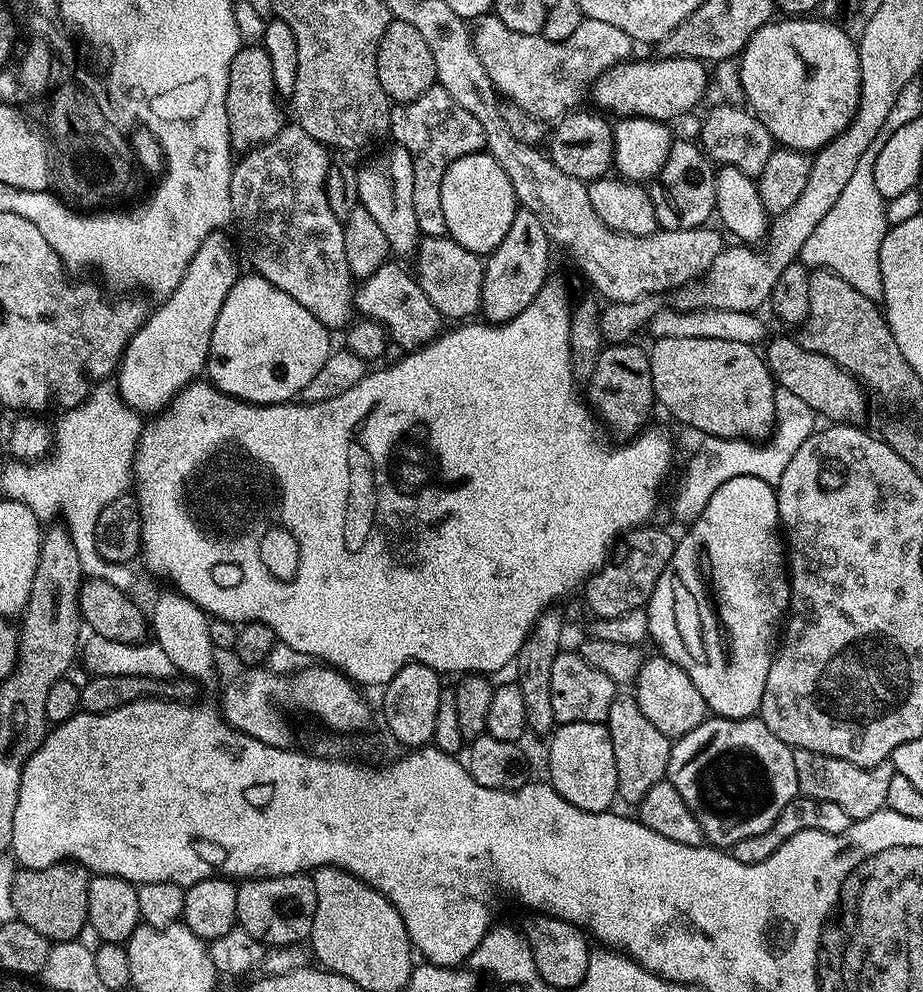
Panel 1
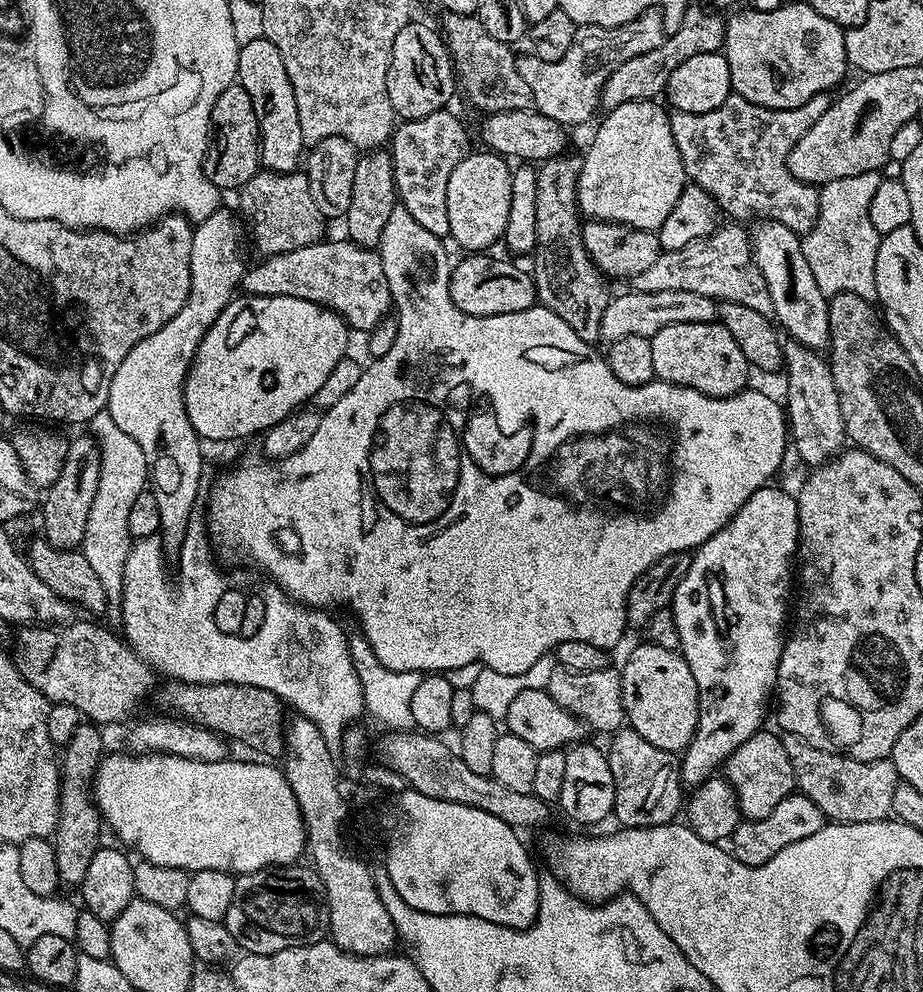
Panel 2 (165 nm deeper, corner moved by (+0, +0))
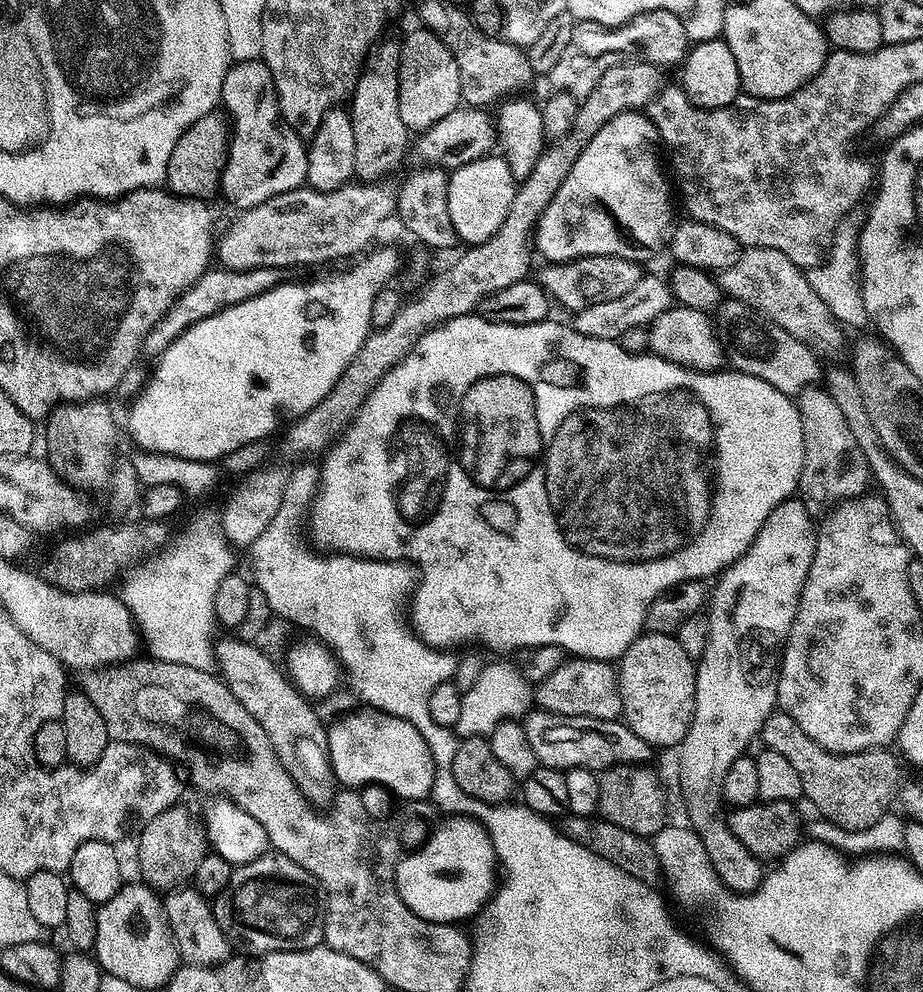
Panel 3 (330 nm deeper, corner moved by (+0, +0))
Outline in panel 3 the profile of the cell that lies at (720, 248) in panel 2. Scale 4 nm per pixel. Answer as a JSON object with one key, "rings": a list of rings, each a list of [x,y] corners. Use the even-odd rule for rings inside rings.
{"rings":[[[744,248],[740,257],[731,266],[719,273],[718,281],[725,297],[750,306],[759,312],[764,319],[772,320],[778,326],[782,326],[782,330],[786,330],[786,334],[794,334],[794,338],[798,338],[802,343],[813,350],[816,349],[819,353],[834,351],[844,340],[843,334],[840,333],[842,330],[841,322],[832,315],[822,298],[811,288],[811,282],[805,269],[799,268],[790,258],[786,258],[786,254],[782,254],[782,250]]]}

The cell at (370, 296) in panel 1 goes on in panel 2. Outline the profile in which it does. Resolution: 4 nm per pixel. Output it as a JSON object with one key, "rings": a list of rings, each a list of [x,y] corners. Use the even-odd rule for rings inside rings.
{"rings":[[[325,238],[319,240],[317,244],[311,244],[310,246],[302,246],[298,250],[293,252],[283,252],[277,256],[269,256],[267,258],[261,259],[261,264],[256,264],[247,269],[244,274],[242,281],[242,288],[245,293],[249,296],[269,296],[270,298],[302,298],[306,302],[314,302],[318,306],[323,308],[328,308],[332,312],[337,312],[339,316],[342,317],[344,323],[348,325],[349,329],[353,333],[360,332],[360,334],[367,334],[370,329],[374,326],[378,326],[384,321],[385,316],[389,315],[393,311],[394,305],[392,302],[392,295],[390,294],[390,286],[386,282],[386,270],[382,270],[382,258],[380,257],[379,251],[373,250],[371,248],[359,248],[357,244],[352,243],[351,240],[347,238],[341,238],[341,240],[331,240],[331,238]]]}

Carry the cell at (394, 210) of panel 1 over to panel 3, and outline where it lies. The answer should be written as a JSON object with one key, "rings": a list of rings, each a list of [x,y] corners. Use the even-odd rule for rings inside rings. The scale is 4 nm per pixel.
{"rings":[[[469,314],[447,320],[445,324],[424,332],[414,347],[380,379],[378,386],[374,386],[366,402],[362,402],[355,418],[348,423],[348,427],[340,433],[335,443],[323,453],[324,464],[319,465],[320,483],[310,501],[310,515],[306,520],[306,524],[312,527],[313,538],[326,548],[324,550],[332,554],[362,556],[365,560],[398,560],[415,566],[418,569],[418,579],[415,581],[414,591],[410,596],[410,605],[412,604],[410,628],[432,648],[456,650],[459,644],[485,644],[496,652],[516,652],[519,648],[531,650],[553,644],[576,658],[619,661],[624,651],[635,642],[637,636],[641,635],[649,606],[666,589],[687,580],[704,580],[712,575],[715,577],[725,568],[729,568],[752,545],[758,530],[762,530],[766,518],[770,518],[773,510],[783,500],[793,499],[794,493],[800,487],[804,447],[802,446],[802,422],[793,397],[774,390],[770,382],[762,382],[762,378],[754,378],[745,372],[735,370],[695,372],[689,368],[679,368],[676,364],[666,362],[660,356],[627,352],[615,340],[590,338],[586,334],[578,334],[576,328],[567,323],[555,324],[554,320],[549,318],[533,324],[499,324],[493,320],[486,320],[479,314]]]}

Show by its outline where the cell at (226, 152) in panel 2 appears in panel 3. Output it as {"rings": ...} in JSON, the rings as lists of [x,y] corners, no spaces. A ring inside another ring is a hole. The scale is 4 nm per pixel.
{"rings":[[[219,111],[208,112],[198,118],[198,122],[191,124],[182,138],[178,138],[178,146],[174,146],[174,154],[170,154],[168,163],[167,191],[205,202],[211,201],[211,196],[220,192],[220,180],[225,166],[228,165],[230,145],[230,124],[220,115]]]}

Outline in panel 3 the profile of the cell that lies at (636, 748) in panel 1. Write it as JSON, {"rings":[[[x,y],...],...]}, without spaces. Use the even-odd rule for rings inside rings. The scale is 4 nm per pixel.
{"rings":[[[616,764],[613,768],[603,769],[600,776],[600,811],[605,820],[622,826],[639,836],[655,837],[665,827],[664,811],[668,800],[664,797],[664,784],[654,769],[644,764]]]}

